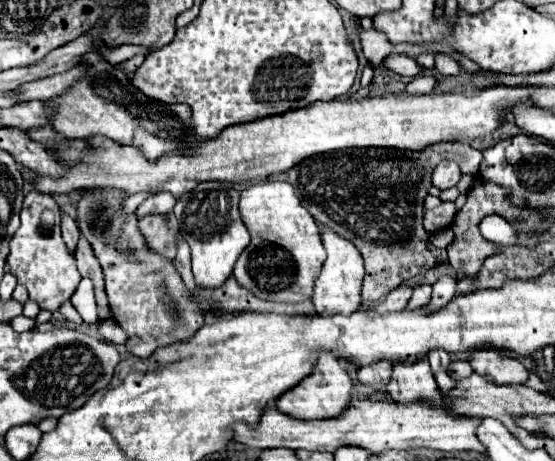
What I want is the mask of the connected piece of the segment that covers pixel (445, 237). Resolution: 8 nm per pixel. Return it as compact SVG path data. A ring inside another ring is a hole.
M446 228L446 232L434 232L430 234L430 244L434 244L436 248L448 248L454 240L454 234L450 228Z

